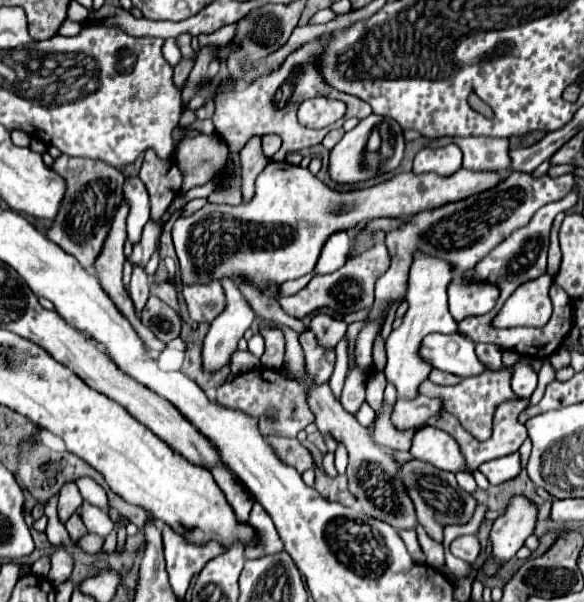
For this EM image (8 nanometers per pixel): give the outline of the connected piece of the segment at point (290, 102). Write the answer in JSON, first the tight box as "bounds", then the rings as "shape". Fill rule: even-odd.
{"bounds":[212,43,372,161],"shape":[[[308,43],[306,47],[300,47],[298,51],[290,53],[286,57],[286,61],[282,63],[282,67],[278,67],[270,75],[264,75],[262,79],[256,79],[252,85],[236,87],[236,91],[226,91],[222,95],[218,95],[218,93],[214,95],[216,111],[212,115],[212,123],[214,123],[216,135],[220,135],[220,139],[224,139],[224,143],[228,145],[228,149],[232,153],[240,153],[242,147],[248,143],[248,139],[254,135],[264,137],[268,133],[274,133],[274,135],[280,135],[280,139],[282,139],[282,147],[274,155],[274,161],[284,161],[288,151],[298,151],[304,147],[320,145],[324,135],[336,127],[342,127],[342,123],[348,117],[364,119],[372,113],[370,105],[364,103],[362,99],[340,93],[322,81],[322,77],[318,73],[318,65],[316,65],[318,63],[318,49],[320,49],[318,43]],[[314,95],[326,95],[330,99],[342,99],[346,103],[346,115],[338,123],[332,123],[332,125],[318,129],[318,131],[302,127],[296,119],[296,111],[304,99],[310,99]]]}

